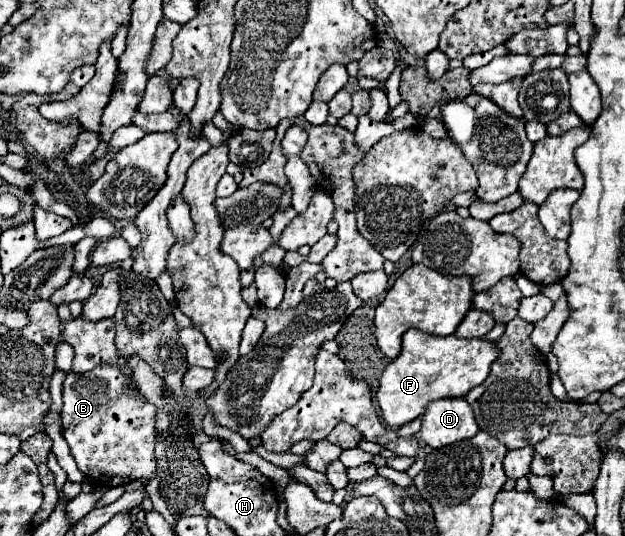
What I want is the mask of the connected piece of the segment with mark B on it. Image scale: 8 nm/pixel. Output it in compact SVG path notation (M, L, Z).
M97 365L93 371L87 371L87 373L73 373L69 371L67 373L67 379L63 381L63 411L61 411L61 423L63 423L63 437L67 439L69 443L69 449L71 449L71 455L73 459L77 461L77 469L89 479L93 481L95 485L105 485L105 483L131 483L135 479L151 479L155 475L155 463L153 463L153 447L155 447L155 413L157 413L157 407L155 405L149 405L141 395L135 395L133 387L129 387L129 379L127 379L127 373L123 373L121 365Z

